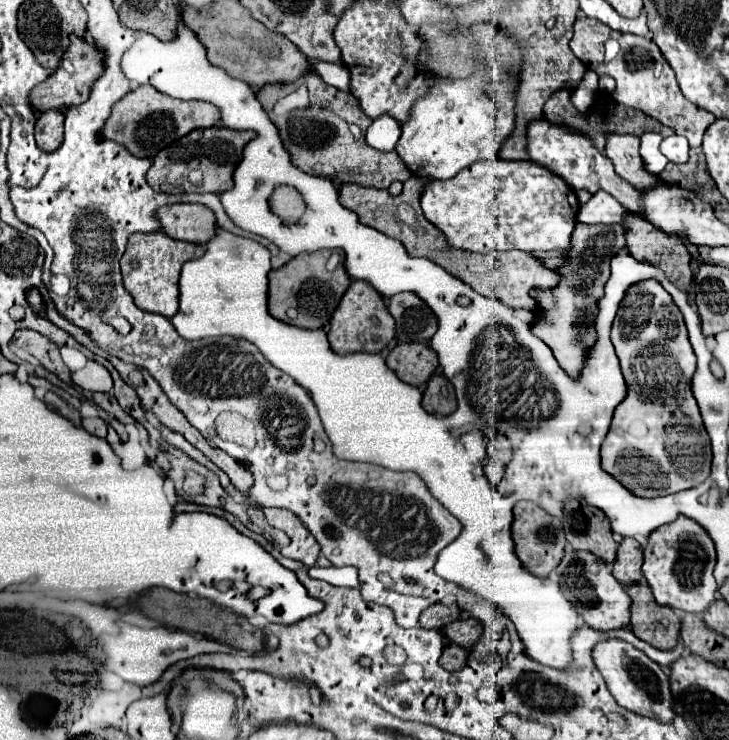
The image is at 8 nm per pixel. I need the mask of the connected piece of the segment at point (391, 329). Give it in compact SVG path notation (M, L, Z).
M355 279L351 281L349 289L345 291L341 303L337 305L331 327L329 327L329 343L335 353L353 353L353 351L369 351L369 353L379 353L391 339L395 337L395 319L387 311L383 297L371 283Z

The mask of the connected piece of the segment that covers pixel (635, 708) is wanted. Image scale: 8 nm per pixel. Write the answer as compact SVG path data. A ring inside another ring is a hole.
M607 639L607 641L597 643L593 647L591 655L593 655L595 667L601 671L603 679L607 683L607 689L611 691L611 695L615 697L615 701L621 707L625 707L633 713L639 713L643 717L659 719L663 723L667 723L675 717L673 697L669 691L669 679L663 673L661 665L651 661L643 651L639 651L631 643L623 643L621 639Z

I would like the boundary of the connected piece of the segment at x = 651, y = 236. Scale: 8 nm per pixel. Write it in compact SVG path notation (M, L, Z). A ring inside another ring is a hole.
M631 211L625 213L625 241L627 241L627 251L635 257L641 259L645 263L653 263L655 267L661 267L665 271L665 277L675 285L681 287L681 291L689 293L691 289L691 279L693 279L693 271L691 271L691 255L685 249L681 239L673 239L673 235L665 235L665 231L657 231L657 227L653 227L651 223L645 223L641 219L641 215L633 215Z

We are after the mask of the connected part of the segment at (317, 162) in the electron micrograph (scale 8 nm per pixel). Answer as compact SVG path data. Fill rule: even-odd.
M309 73L307 77L303 77L291 85L277 85L277 83L267 85L257 93L257 99L265 107L265 111L271 113L275 103L281 97L293 93L301 83L307 83L307 87L309 87L311 107L315 111L317 111L317 107L323 107L323 109L321 109L321 113L313 113L311 117L299 115L299 121L273 121L281 133L285 149L291 153L293 165L297 165L301 171L305 171L309 175L319 175L319 177L323 175L323 177L331 179L335 185L357 183L363 187L389 189L389 185L393 181L397 181L397 179L405 181L411 177L411 171L405 167L405 163L401 161L401 157L395 151L393 153L377 151L365 143L365 135L361 135L359 141L353 137L353 133L349 131L349 123L357 123L361 127L361 131L365 133L365 129L371 125L371 119L367 119L369 115L365 115L361 111L357 99L353 95L337 91L335 87L329 87L325 81L319 79L317 73Z

